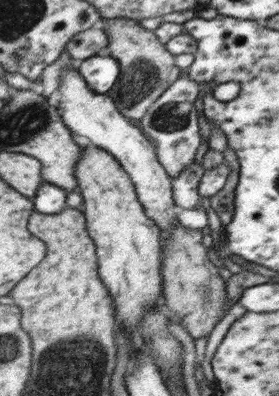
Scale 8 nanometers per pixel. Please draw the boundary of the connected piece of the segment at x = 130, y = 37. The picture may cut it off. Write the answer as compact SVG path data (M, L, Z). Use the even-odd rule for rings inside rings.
M103 18L102 21L105 22L103 30L108 37L109 55L119 62L121 70L115 85L108 91L109 97L127 119L138 123L145 115L146 109L182 76L182 73L175 64L175 56L167 51L154 31L143 29L134 20L126 18Z

